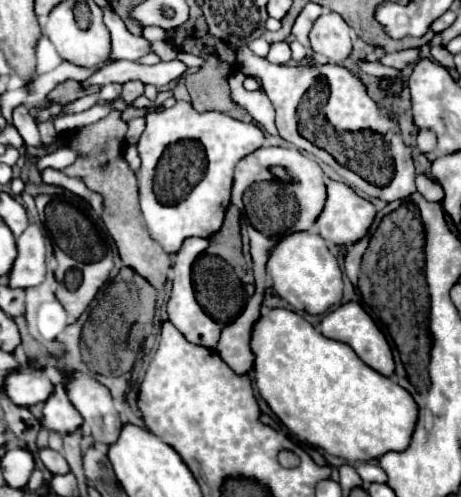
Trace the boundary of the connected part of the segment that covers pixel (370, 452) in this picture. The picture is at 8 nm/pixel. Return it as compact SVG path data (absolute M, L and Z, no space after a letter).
M283 308L263 310L263 316L253 326L251 348L255 352L253 370L259 394L299 440L351 462L369 462L387 452L403 452L411 442L419 414L413 396L399 388L395 378L387 378L363 364L347 344L319 334L303 316Z

